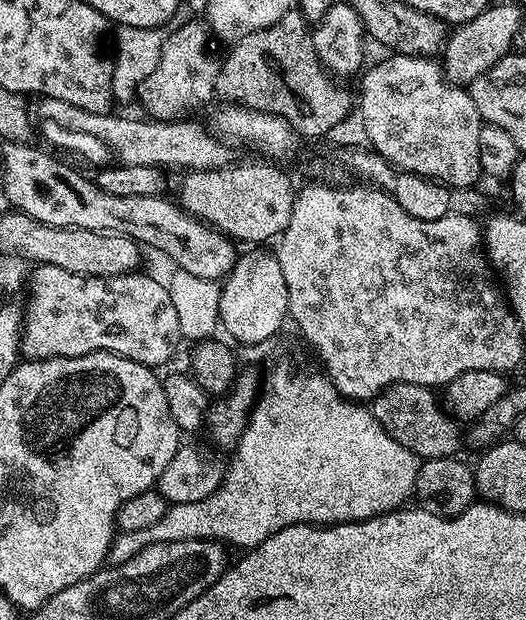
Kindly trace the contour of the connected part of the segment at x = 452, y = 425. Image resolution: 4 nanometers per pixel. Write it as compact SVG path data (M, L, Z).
M397 382L385 386L372 400L372 409L380 428L396 440L396 444L404 444L420 460L428 458L452 458L459 453L462 442L464 446L464 430L457 418L440 401L433 389L411 382Z

